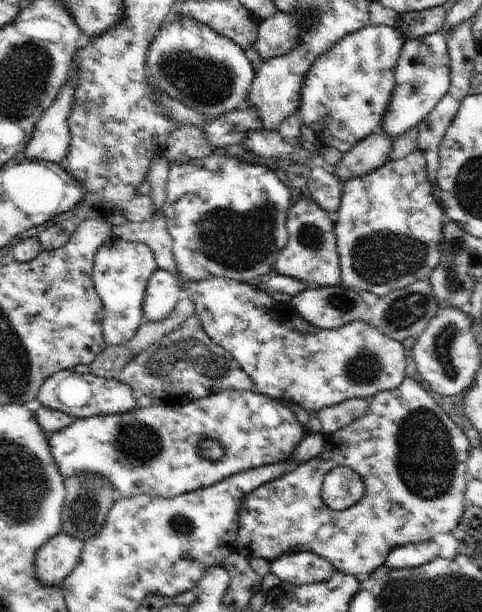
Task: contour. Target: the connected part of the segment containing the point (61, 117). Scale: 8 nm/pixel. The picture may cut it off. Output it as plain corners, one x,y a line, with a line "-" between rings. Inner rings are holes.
73,57
70,79
61,88
53,105
49,106
49,109
37,122
33,135
22,153
29,161
46,161
59,164
67,157
71,141
67,120
77,85
77,68

